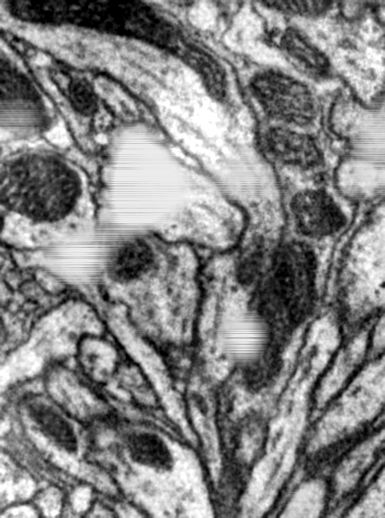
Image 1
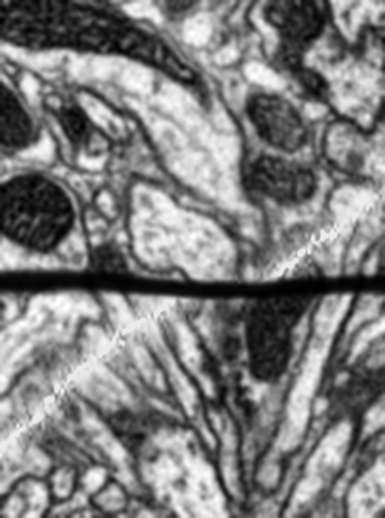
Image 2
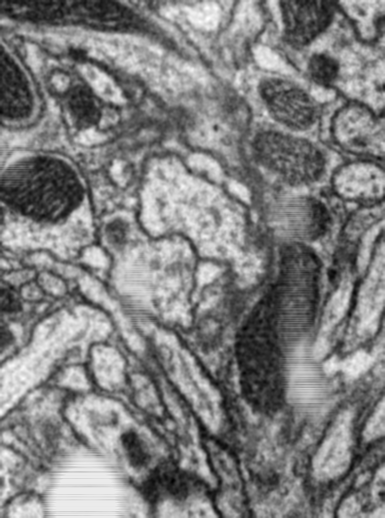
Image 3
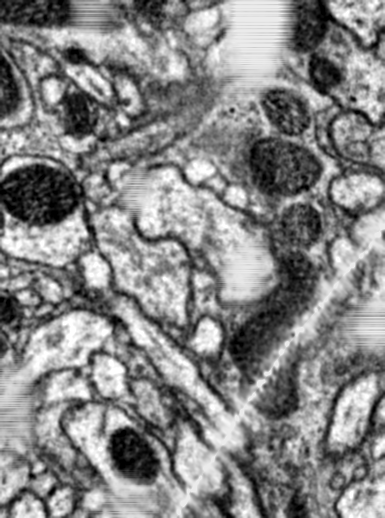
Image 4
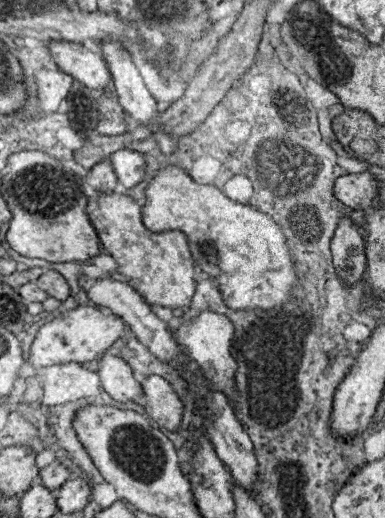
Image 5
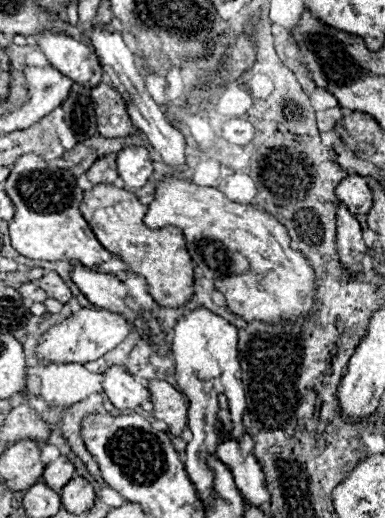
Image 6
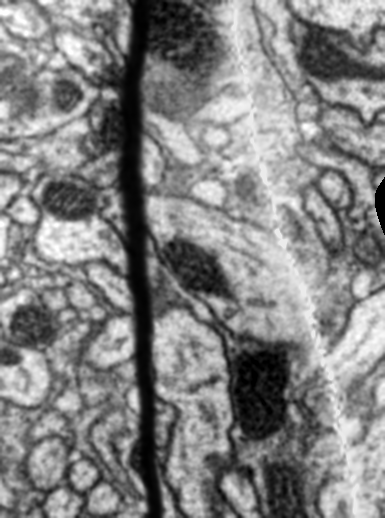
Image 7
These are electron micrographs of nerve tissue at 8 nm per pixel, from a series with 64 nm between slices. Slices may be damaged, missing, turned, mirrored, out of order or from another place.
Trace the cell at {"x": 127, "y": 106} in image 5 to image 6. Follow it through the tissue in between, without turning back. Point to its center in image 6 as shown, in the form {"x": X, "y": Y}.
{"x": 116, "y": 59}

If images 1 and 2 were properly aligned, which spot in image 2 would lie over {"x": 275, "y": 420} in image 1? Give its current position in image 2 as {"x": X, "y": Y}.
{"x": 283, "y": 398}

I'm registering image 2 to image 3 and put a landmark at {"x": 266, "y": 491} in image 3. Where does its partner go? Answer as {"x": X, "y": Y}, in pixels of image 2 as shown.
{"x": 274, "y": 472}

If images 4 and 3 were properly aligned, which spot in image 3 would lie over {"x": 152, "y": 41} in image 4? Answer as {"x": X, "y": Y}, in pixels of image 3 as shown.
{"x": 156, "y": 36}

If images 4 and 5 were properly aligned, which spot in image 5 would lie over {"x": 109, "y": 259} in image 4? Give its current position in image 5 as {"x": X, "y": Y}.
{"x": 113, "y": 254}

